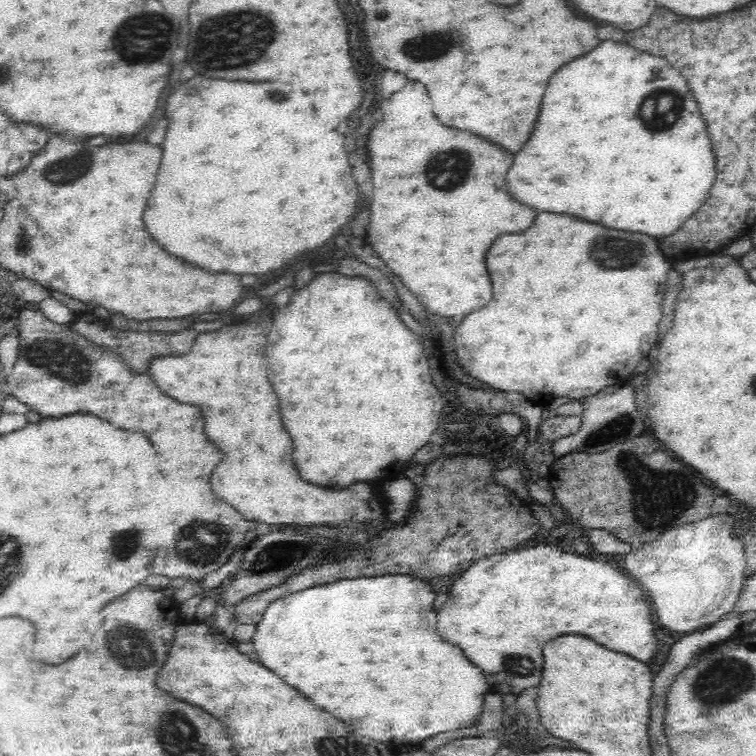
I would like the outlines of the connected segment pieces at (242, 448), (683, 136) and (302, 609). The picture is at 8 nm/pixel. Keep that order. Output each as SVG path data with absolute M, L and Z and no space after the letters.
M258 320L244 322L244 324L236 324L236 326L224 325L220 327L220 330L216 330L216 332L202 334L202 336L196 340L194 350L190 350L188 356L184 356L184 358L170 358L170 356L167 358L154 358L154 360L150 362L150 370L148 370L147 373L154 379L154 382L156 382L158 388L160 388L164 394L168 394L168 396L172 396L172 398L176 398L176 400L180 400L180 402L184 402L184 404L196 404L196 406L200 406L202 416L204 416L204 424L206 424L206 436L208 436L208 440L214 442L214 444L224 452L224 460L216 466L216 470L214 470L214 474L212 474L212 490L214 490L214 494L218 494L218 496L220 496L228 506L232 506L242 518L267 525L286 524L286 526L292 528L314 528L321 532L323 528L329 526L330 528L332 528L332 526L342 526L342 522L362 524L362 522L372 523L372 520L378 520L378 518L384 519L386 509L389 508L388 498L384 493L380 492L377 485L375 485L376 482L372 482L372 484L370 484L370 482L362 482L362 484L358 484L358 486L352 484L352 488L332 492L332 490L324 490L324 488L318 488L318 486L308 486L308 484L300 478L300 474L298 474L298 470L296 470L296 466L294 466L294 458L292 458L294 444L292 444L290 434L288 434L288 432L284 430L284 426L282 426L280 408L278 408L278 398L276 398L276 394L274 394L274 390L272 390L272 384L266 380L264 368L262 368L262 372L260 372L260 370L258 370L258 372L252 372L252 368L254 368L252 362L246 362L246 360L258 360L258 346L262 346L262 350L264 350L264 346L266 346L266 336L264 336L264 332L260 330L260 326L256 326L254 322L258 322Z
M604 40L588 54L564 64L560 70L556 70L552 74L548 88L544 92L544 98L542 98L542 106L540 106L540 114L538 114L534 132L532 132L530 140L526 142L526 146L514 156L514 164L506 176L506 184L508 184L508 190L514 200L532 206L538 212L572 214L580 220L598 222L602 226L610 226L610 228L618 228L618 230L642 232L648 236L666 236L666 234L678 230L678 226L682 226L682 222L686 222L690 218L690 214L694 214L694 210L698 210L698 206L702 206L702 202L708 198L714 178L716 178L714 156L712 156L710 140L706 136L706 126L704 126L704 120L700 118L694 96L690 94L684 78L664 59L655 57L653 54L638 52L638 50L634 50L626 44L614 42L614 40Z
M386 574L386 576L372 576L372 578L354 578L354 580L340 580L334 584L326 586L314 586L300 592L294 592L290 596L278 598L264 611L262 618L255 625L252 635L252 646L258 664L274 672L282 682L290 684L298 692L302 692L306 698L310 698L316 706L324 708L328 714L336 716L346 724L350 732L360 732L360 736L368 736L376 742L386 742L386 740L406 740L406 744L419 744L420 742L448 730L458 730L458 728L470 728L476 724L486 695L491 692L490 686L484 680L482 670L474 666L462 650L456 646L450 646L442 642L436 634L436 608L434 608L436 592L430 588L430 584L422 582L422 579L413 576L400 576L400 574Z

